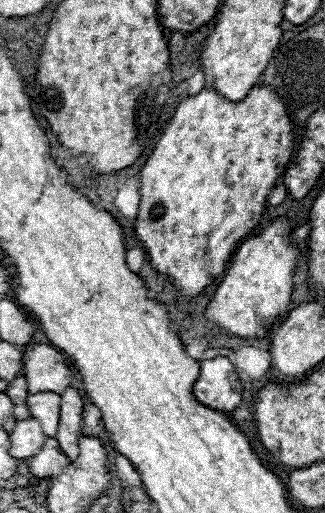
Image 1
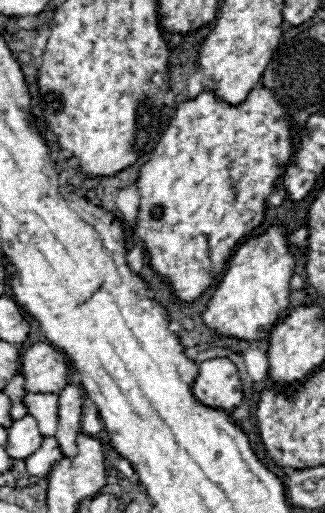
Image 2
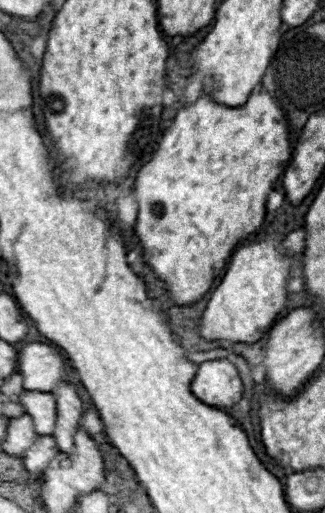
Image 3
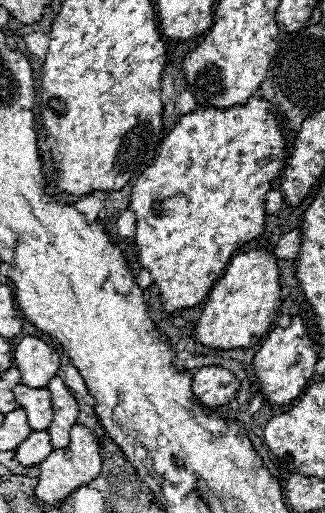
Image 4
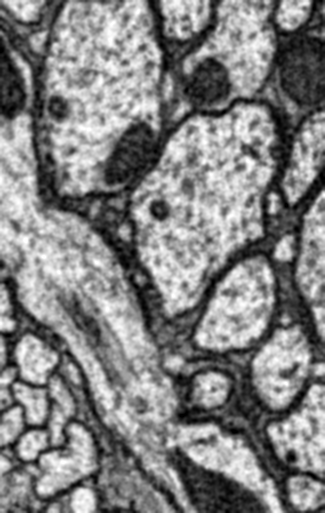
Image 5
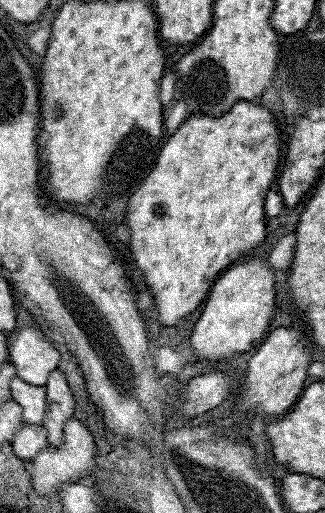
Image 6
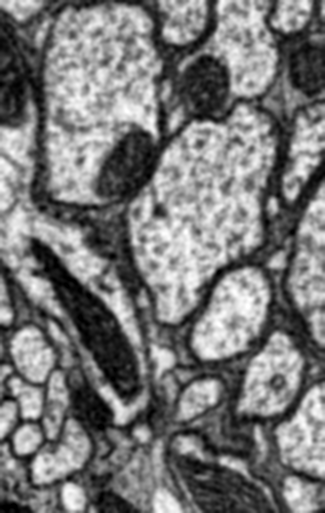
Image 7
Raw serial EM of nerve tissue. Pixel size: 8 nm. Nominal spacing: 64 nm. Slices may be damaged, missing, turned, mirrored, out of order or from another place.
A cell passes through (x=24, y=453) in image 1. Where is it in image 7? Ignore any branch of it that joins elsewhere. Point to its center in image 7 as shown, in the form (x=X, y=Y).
(x=2, y=420)

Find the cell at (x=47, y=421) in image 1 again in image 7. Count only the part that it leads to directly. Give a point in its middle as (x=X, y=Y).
(x=32, y=399)

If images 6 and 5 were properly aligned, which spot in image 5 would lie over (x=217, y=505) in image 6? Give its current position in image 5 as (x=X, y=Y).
(x=217, y=505)

